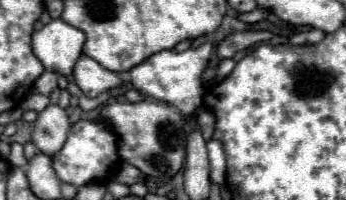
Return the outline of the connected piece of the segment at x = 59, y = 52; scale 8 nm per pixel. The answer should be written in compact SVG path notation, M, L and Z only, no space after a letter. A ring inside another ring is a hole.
M51 19L31 35L33 53L43 67L65 77L71 75L73 63L81 57L83 43L85 35L63 19Z

